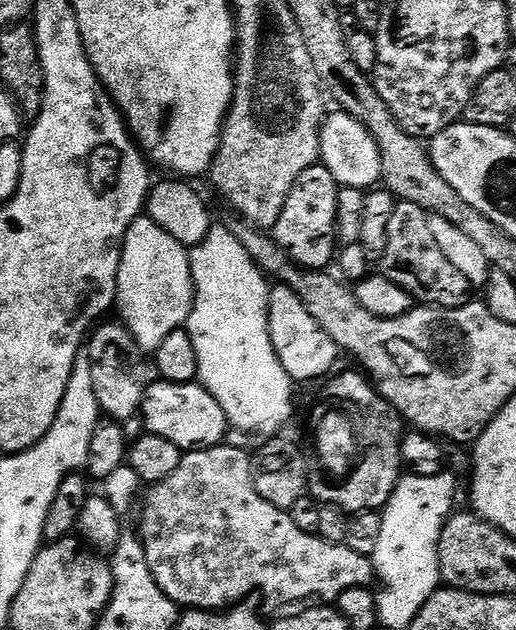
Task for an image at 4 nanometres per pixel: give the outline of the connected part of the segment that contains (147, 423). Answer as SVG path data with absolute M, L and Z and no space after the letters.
M161 379L155 383L149 383L145 387L138 411L143 431L147 435L166 438L166 442L174 442L174 446L181 450L214 448L217 444L225 443L227 436L224 435L230 432L228 419L203 384L171 384L170 381Z

